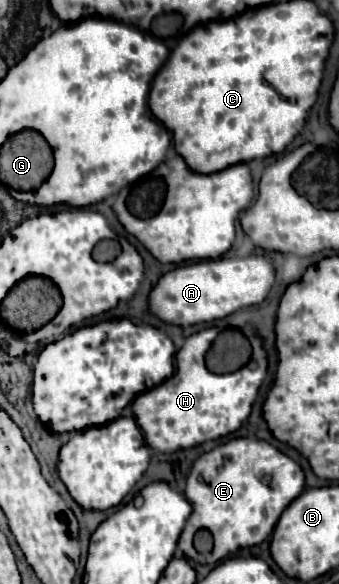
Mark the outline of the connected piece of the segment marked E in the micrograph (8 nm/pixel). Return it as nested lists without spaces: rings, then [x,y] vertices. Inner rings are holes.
[[[238,437],[238,439],[230,439],[224,445],[218,445],[216,449],[198,457],[194,461],[194,465],[190,467],[188,477],[186,477],[184,495],[186,495],[188,503],[192,505],[192,515],[188,517],[186,527],[184,527],[180,541],[178,541],[180,553],[188,561],[196,561],[200,564],[216,564],[230,553],[236,553],[240,549],[262,543],[272,533],[282,511],[302,493],[302,487],[304,487],[304,473],[302,473],[300,465],[296,461],[292,461],[290,457],[286,457],[284,453],[280,453],[276,447],[268,445],[266,441]],[[200,529],[208,529],[214,537],[214,549],[210,552],[209,557],[208,555],[206,557],[198,555],[194,545],[192,545],[192,539]]]

